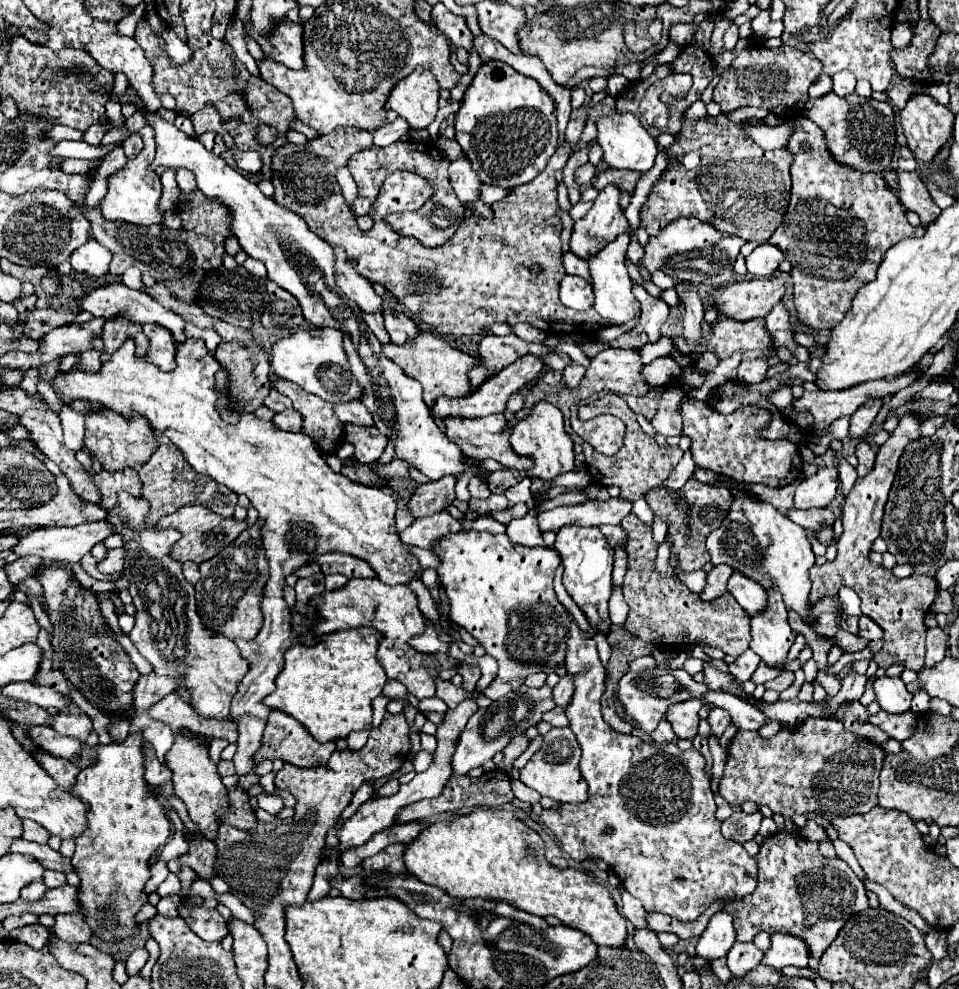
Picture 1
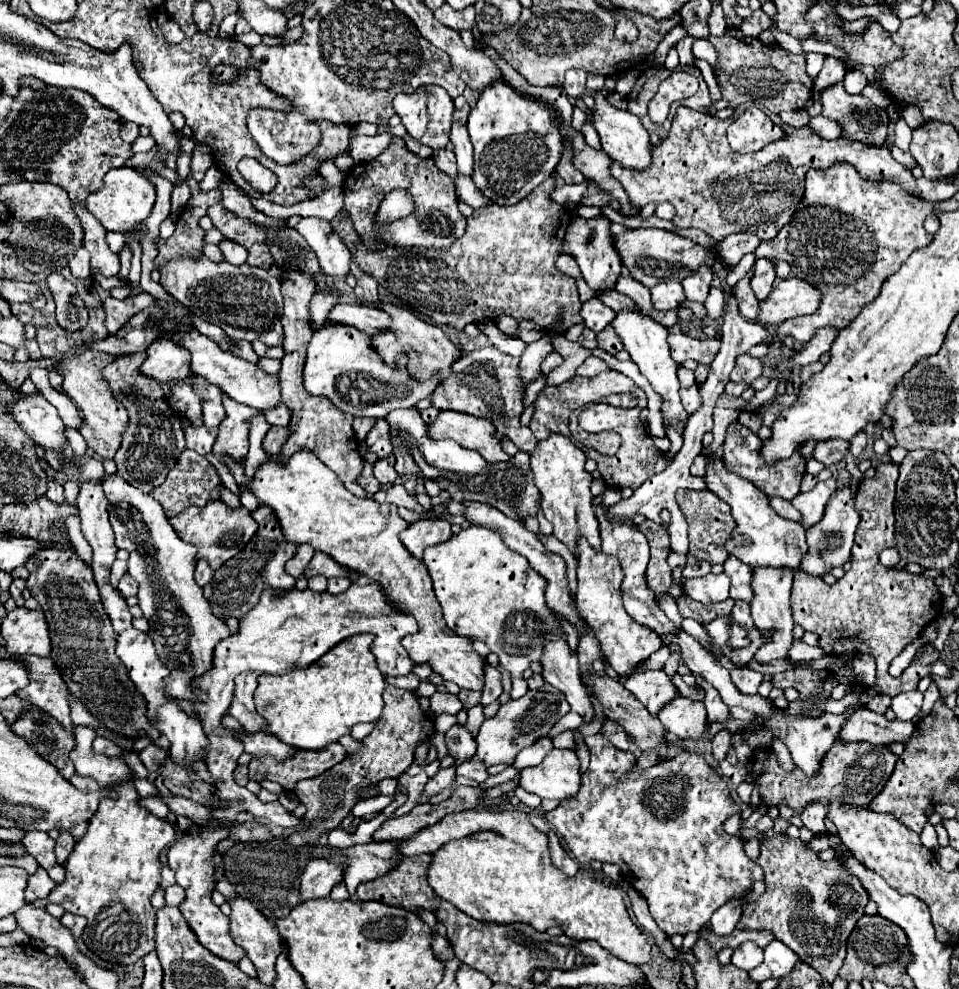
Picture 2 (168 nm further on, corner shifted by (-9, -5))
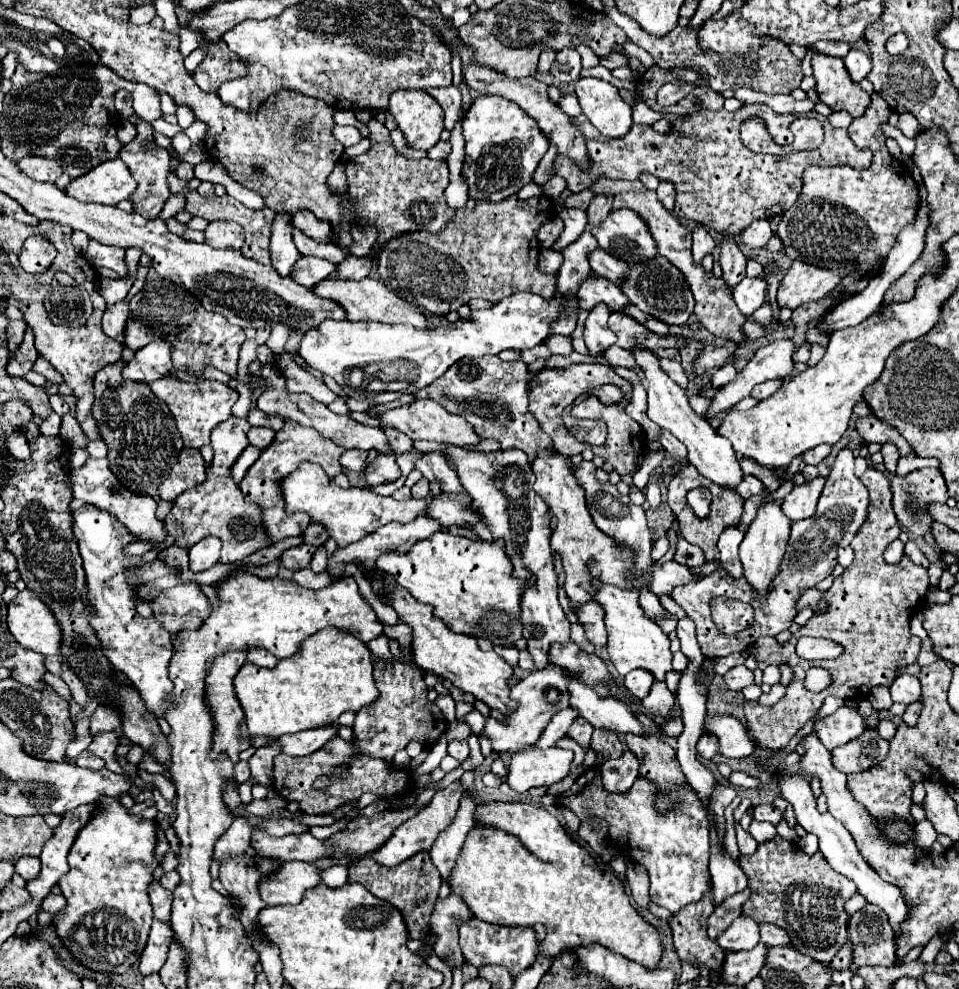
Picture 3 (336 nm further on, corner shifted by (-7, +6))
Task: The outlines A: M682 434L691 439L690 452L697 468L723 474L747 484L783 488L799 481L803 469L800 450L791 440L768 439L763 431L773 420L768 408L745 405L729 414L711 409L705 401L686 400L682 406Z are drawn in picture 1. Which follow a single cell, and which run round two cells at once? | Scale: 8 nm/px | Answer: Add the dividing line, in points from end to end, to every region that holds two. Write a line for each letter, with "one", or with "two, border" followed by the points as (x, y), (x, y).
A: one

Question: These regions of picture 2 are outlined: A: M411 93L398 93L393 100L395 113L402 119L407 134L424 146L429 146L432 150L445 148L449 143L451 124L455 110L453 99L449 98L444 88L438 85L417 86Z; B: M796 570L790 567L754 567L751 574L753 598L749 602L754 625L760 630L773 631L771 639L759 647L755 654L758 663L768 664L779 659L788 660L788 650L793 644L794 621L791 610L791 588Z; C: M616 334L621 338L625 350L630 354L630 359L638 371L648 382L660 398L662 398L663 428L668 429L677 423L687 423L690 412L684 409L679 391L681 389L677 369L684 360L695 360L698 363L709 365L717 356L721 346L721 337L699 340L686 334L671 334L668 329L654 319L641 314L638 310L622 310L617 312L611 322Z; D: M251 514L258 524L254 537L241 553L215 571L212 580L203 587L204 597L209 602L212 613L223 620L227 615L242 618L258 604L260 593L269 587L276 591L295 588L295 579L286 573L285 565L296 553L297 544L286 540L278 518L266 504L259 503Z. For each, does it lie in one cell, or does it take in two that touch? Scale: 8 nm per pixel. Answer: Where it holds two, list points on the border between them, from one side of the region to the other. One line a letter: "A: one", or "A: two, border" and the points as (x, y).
A: one
B: one
C: two, border (669, 333), (666, 336), (669, 354), (678, 365)
D: one

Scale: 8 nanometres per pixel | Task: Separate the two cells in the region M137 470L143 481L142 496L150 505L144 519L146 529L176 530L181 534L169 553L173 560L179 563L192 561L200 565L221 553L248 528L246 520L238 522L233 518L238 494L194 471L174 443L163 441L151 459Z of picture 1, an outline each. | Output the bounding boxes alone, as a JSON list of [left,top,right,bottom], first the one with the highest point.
[[137,441,238,529],[156,505,248,565]]

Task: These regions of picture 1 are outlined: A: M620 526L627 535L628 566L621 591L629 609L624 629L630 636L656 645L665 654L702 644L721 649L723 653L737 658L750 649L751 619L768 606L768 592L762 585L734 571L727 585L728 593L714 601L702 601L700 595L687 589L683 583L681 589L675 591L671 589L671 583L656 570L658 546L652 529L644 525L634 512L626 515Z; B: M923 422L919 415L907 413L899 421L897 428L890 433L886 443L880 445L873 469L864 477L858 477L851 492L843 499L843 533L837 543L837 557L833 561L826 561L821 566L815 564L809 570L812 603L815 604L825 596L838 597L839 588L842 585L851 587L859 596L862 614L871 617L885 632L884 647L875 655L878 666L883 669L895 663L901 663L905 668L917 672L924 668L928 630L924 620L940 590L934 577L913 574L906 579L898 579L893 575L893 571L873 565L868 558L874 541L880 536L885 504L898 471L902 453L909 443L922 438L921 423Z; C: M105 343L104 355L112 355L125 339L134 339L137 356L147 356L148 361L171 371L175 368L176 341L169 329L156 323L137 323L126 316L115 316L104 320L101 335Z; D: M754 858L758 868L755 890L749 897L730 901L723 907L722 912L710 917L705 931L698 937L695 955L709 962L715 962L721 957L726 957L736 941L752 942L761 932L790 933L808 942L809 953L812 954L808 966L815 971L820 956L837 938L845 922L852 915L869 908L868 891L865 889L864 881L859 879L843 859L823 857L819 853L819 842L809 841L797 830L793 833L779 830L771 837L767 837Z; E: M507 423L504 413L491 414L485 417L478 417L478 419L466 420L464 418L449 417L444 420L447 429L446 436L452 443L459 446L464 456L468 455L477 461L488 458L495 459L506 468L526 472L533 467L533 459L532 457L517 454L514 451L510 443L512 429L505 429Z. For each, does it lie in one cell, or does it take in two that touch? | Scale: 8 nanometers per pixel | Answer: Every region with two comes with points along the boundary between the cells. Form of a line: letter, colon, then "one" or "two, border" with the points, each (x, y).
A: two, border (728, 591), (736, 602), (752, 617)
B: one
C: two, border (143, 324), (141, 328), (148, 338), (149, 344), (146, 355)
D: two, border (722, 912), (726, 912), (732, 918), (736, 940)
E: one

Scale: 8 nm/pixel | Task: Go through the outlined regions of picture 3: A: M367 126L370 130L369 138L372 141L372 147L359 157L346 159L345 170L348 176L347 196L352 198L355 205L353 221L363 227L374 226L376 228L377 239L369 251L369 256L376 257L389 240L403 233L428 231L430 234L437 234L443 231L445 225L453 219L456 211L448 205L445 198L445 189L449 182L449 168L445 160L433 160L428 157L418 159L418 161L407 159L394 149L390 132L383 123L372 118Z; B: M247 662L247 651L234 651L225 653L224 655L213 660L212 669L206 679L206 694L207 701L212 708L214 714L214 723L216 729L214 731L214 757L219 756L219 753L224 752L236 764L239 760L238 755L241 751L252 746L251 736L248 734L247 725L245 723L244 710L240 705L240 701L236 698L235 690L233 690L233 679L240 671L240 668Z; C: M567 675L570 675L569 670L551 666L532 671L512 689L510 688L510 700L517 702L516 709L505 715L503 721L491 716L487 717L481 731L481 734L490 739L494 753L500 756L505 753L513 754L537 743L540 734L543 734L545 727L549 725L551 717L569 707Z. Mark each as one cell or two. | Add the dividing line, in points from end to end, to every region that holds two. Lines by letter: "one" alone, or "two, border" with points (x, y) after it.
A: one
B: one
C: one

